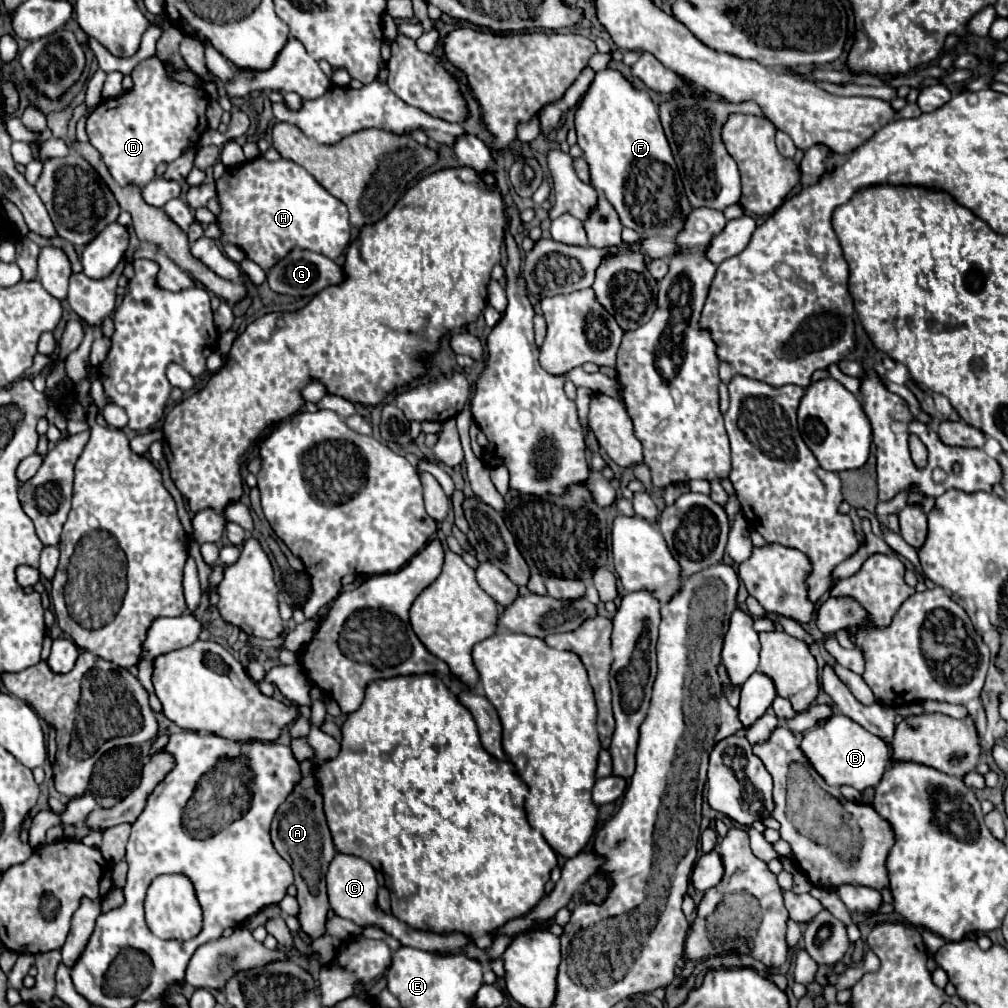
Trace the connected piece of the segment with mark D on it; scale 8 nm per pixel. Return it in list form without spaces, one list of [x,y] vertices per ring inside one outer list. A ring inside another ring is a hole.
[[[158,56],[142,60],[136,66],[136,70],[132,72],[132,80],[134,80],[134,88],[130,92],[124,92],[120,98],[102,100],[96,106],[96,110],[92,112],[92,116],[86,122],[86,132],[88,132],[90,144],[100,152],[112,178],[120,186],[134,184],[134,186],[142,188],[154,180],[154,170],[158,164],[172,162],[186,148],[198,144],[200,136],[208,128],[208,120],[206,120],[208,96],[198,86],[188,86],[182,82],[176,82],[168,72],[168,64],[162,62]]]

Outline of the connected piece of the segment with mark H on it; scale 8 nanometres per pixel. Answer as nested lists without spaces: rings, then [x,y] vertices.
[[[260,156],[256,160],[244,162],[242,166],[228,168],[224,176],[216,182],[216,190],[218,190],[218,202],[220,202],[220,214],[218,214],[220,242],[242,248],[246,256],[252,262],[256,262],[262,270],[270,270],[290,250],[296,250],[296,248],[312,250],[312,252],[328,256],[330,260],[336,260],[350,242],[350,224],[348,224],[346,204],[334,198],[330,192],[326,192],[302,166],[298,166],[292,160],[280,158],[276,162],[268,162]]]

